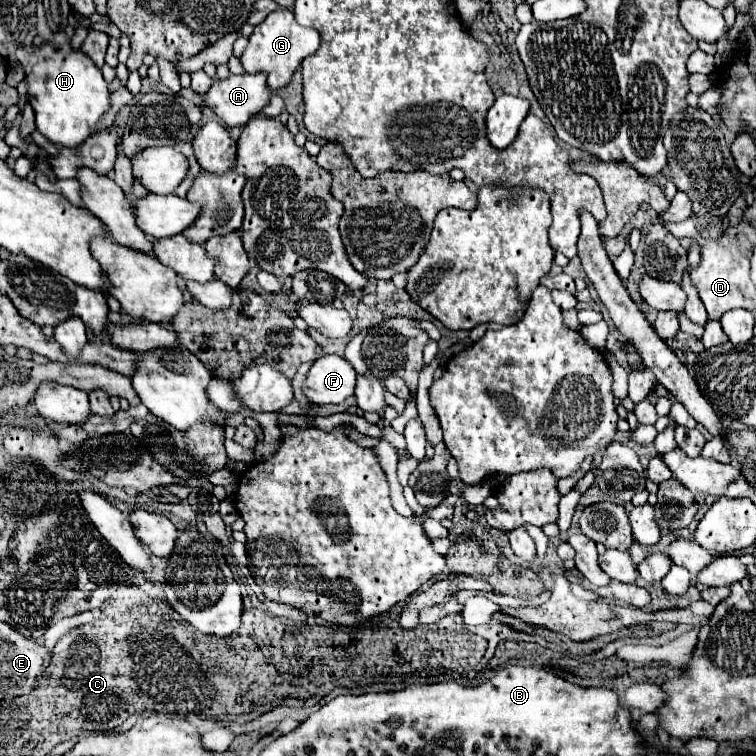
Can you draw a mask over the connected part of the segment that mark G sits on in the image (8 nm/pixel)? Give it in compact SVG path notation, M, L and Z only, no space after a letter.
M277 8L261 24L255 26L253 34L249 36L247 48L243 50L241 64L243 64L245 72L265 72L267 86L271 90L277 90L277 88L289 84L295 68L301 64L301 60L305 56L313 54L317 46L319 46L319 32L315 28L299 26L291 10Z

